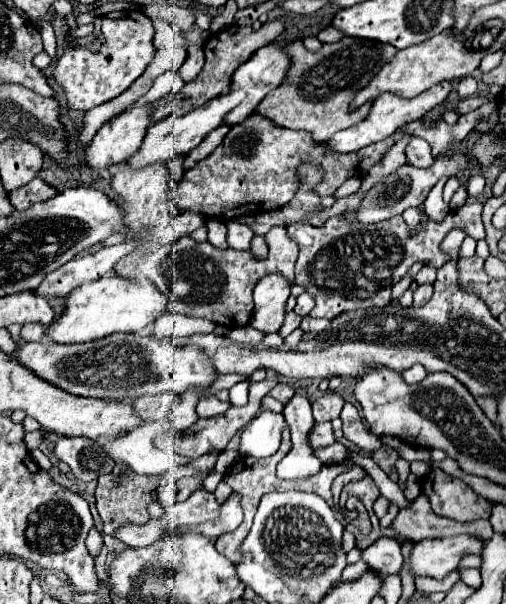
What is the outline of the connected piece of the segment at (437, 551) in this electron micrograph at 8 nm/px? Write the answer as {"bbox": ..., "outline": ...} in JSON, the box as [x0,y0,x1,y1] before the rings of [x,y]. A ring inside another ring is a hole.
{"bbox":[409,536,483,578],"outline":[[[451,536],[451,538],[427,538],[415,542],[409,554],[409,568],[415,578],[445,578],[449,572],[459,568],[465,554],[481,554],[483,542],[471,536]]]}

